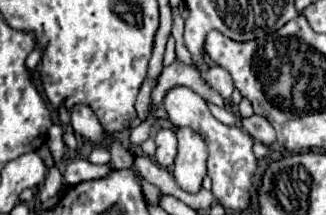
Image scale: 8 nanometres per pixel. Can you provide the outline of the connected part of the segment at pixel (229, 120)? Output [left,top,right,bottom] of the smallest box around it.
[208,101,236,125]

